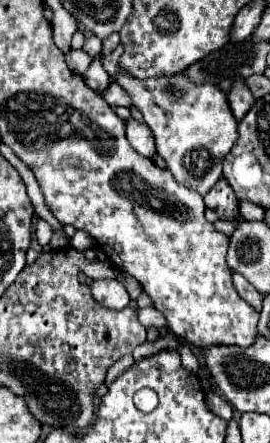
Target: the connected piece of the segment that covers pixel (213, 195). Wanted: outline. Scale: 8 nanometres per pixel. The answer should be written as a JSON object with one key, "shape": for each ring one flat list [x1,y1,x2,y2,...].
{"shape":[[218,180,218,184,208,192,208,196,204,196,204,204,206,208,214,210,220,220,238,224,242,218,238,208,238,198,228,180]]}

